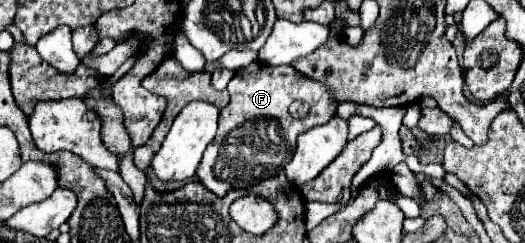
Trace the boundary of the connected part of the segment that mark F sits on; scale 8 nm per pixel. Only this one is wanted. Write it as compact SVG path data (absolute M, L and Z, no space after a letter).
M257 61L239 69L229 81L227 91L231 103L221 109L217 135L205 149L195 175L217 197L225 197L231 189L253 187L283 171L285 161L293 157L297 135L315 125L329 123L337 109L325 85L297 73L291 65L271 67Z

